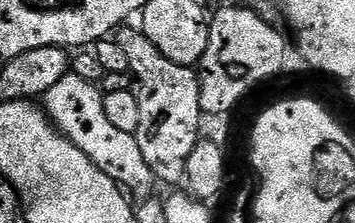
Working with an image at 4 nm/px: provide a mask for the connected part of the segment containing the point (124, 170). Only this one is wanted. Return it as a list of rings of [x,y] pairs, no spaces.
[[[71,74],[66,75],[62,82],[50,86],[48,93],[42,97],[42,108],[48,119],[60,129],[61,134],[70,142],[74,142],[74,146],[78,146],[78,150],[82,150],[82,154],[86,154],[86,158],[90,158],[90,162],[94,162],[94,166],[102,170],[102,174],[110,174],[110,178],[114,178],[114,182],[119,184],[125,193],[136,198],[153,195],[152,184],[157,183],[155,174],[146,163],[146,158],[142,158],[142,150],[135,135],[116,129],[106,119],[104,92],[97,85]]]

